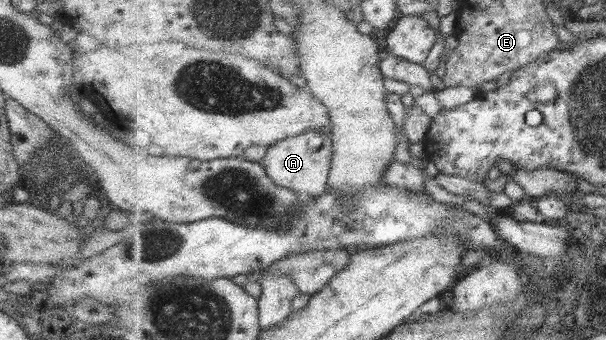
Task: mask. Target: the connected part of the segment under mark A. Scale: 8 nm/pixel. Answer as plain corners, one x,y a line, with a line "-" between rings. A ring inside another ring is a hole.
309,131
296,137
286,137
267,149
261,160
274,184
295,190
302,198
326,194
333,163
333,137
320,131

